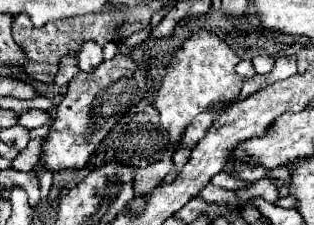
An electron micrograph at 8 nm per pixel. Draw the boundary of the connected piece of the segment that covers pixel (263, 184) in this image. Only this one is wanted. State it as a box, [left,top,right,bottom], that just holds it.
[236,177,279,204]

